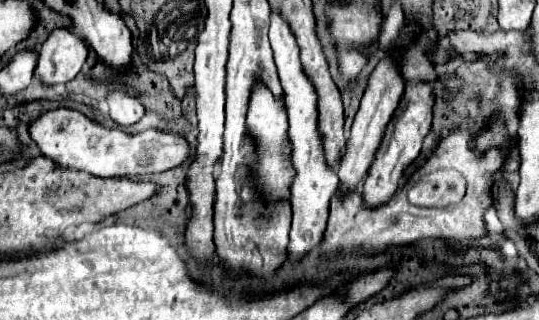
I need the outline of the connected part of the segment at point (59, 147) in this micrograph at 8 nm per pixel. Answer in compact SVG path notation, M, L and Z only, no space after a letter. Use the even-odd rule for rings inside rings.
M53 109L43 113L37 121L31 123L29 133L33 137L33 141L39 145L41 153L45 157L51 157L53 161L57 161L59 165L77 169L77 171L85 171L91 175L99 175L99 177L125 177L125 175L137 175L137 173L161 173L167 171L171 167L177 167L179 163L185 161L187 153L189 153L189 145L185 143L185 139L177 137L177 135L169 135L169 133L161 133L155 129L149 129L145 133L139 135L127 135L119 129L105 129L93 121L89 121L85 115L81 115L79 111L73 109Z

